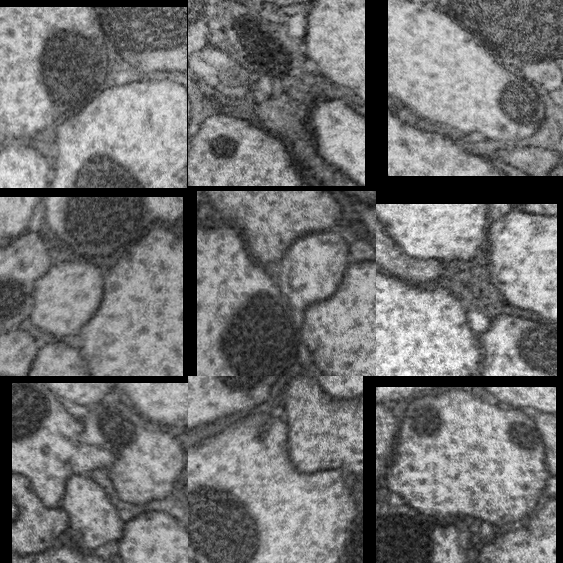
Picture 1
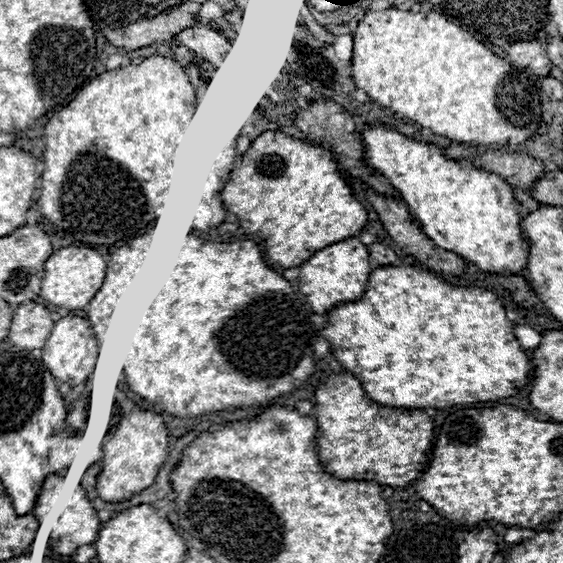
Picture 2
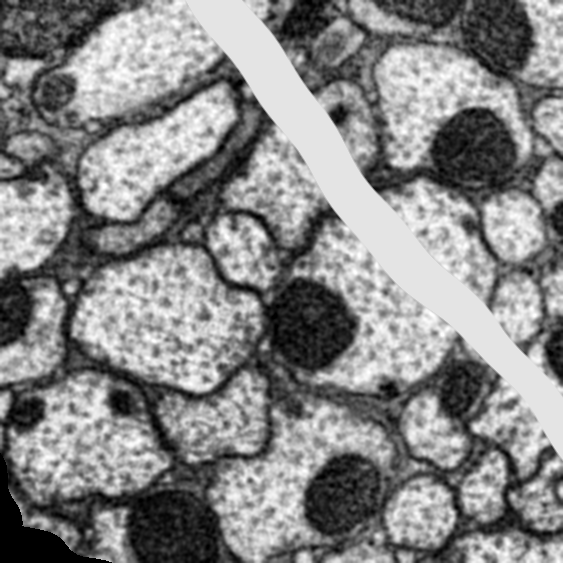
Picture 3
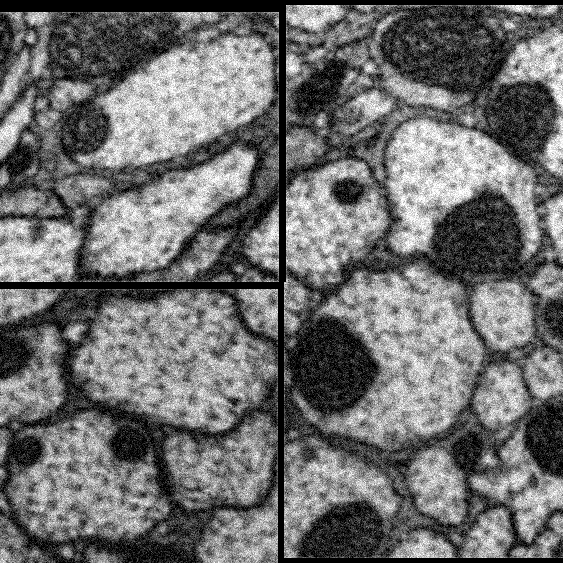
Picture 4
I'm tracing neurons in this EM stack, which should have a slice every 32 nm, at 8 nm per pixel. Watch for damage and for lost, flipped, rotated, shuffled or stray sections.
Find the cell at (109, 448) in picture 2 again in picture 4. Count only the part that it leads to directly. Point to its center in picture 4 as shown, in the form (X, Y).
(437, 477)

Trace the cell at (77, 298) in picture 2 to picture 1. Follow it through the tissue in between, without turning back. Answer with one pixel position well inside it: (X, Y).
(67, 296)

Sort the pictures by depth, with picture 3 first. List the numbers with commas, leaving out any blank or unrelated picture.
3, 1, 4, 2

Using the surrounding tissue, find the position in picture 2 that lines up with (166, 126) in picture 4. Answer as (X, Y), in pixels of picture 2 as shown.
(442, 97)

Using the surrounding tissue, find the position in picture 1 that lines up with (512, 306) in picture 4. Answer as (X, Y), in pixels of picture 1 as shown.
(58, 292)

